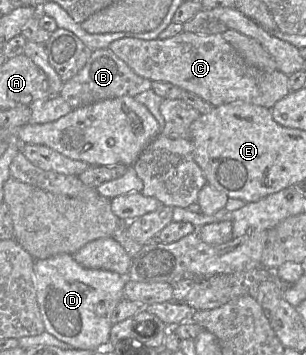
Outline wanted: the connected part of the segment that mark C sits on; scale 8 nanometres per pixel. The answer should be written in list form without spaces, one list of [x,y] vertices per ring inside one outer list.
[[[182,31],[166,39],[121,38],[108,48],[139,76],[151,81],[170,82],[198,95],[213,107],[246,102],[271,109],[290,92],[287,75],[279,70],[265,71],[248,64],[220,33]]]

